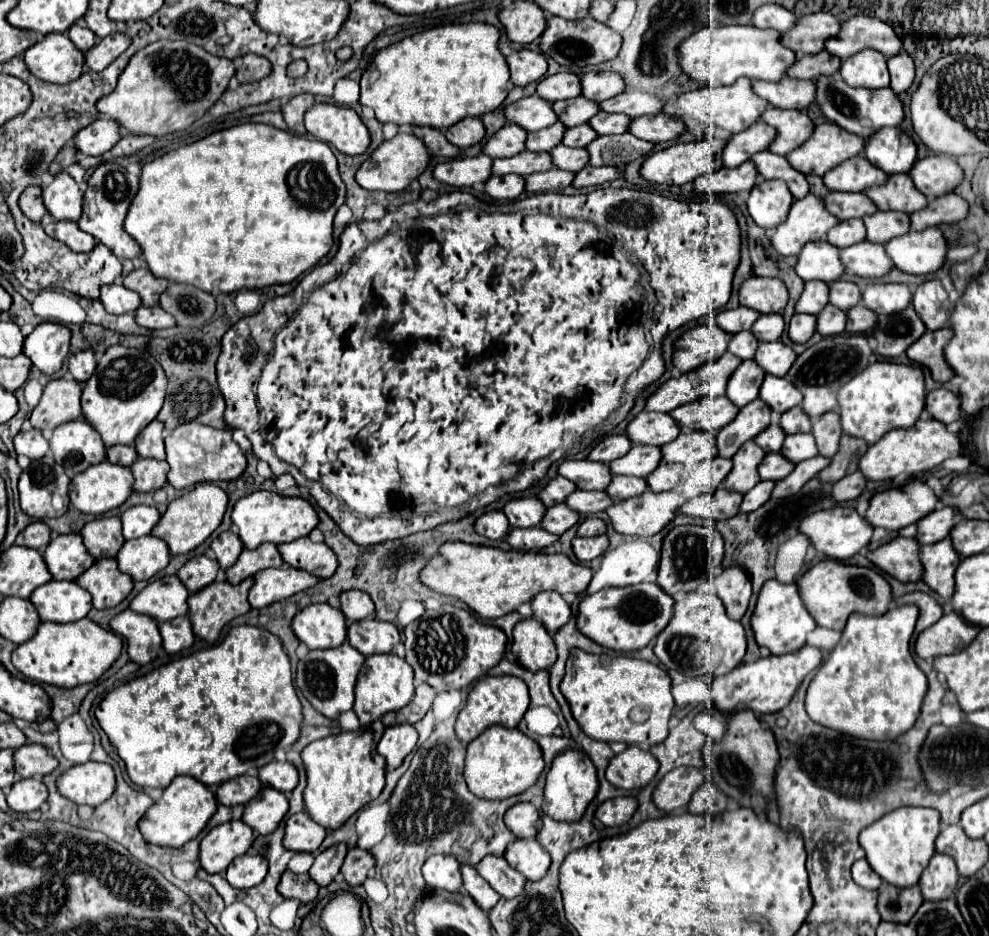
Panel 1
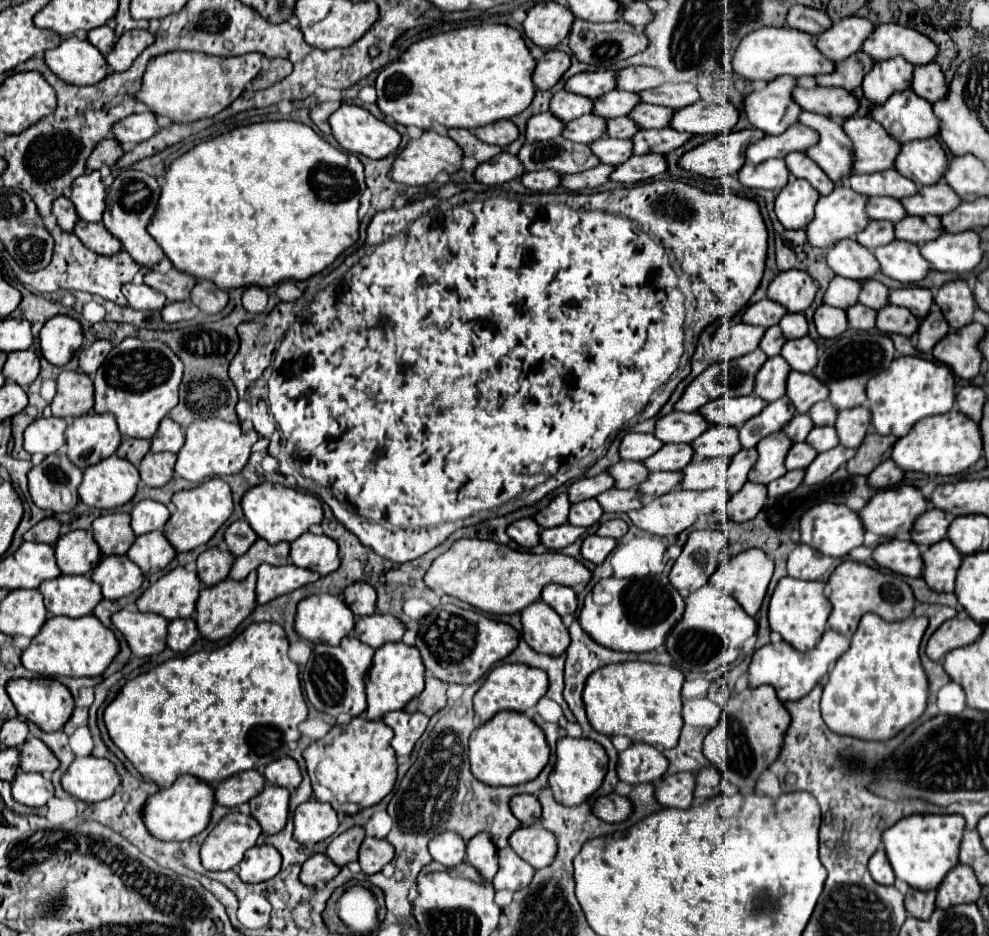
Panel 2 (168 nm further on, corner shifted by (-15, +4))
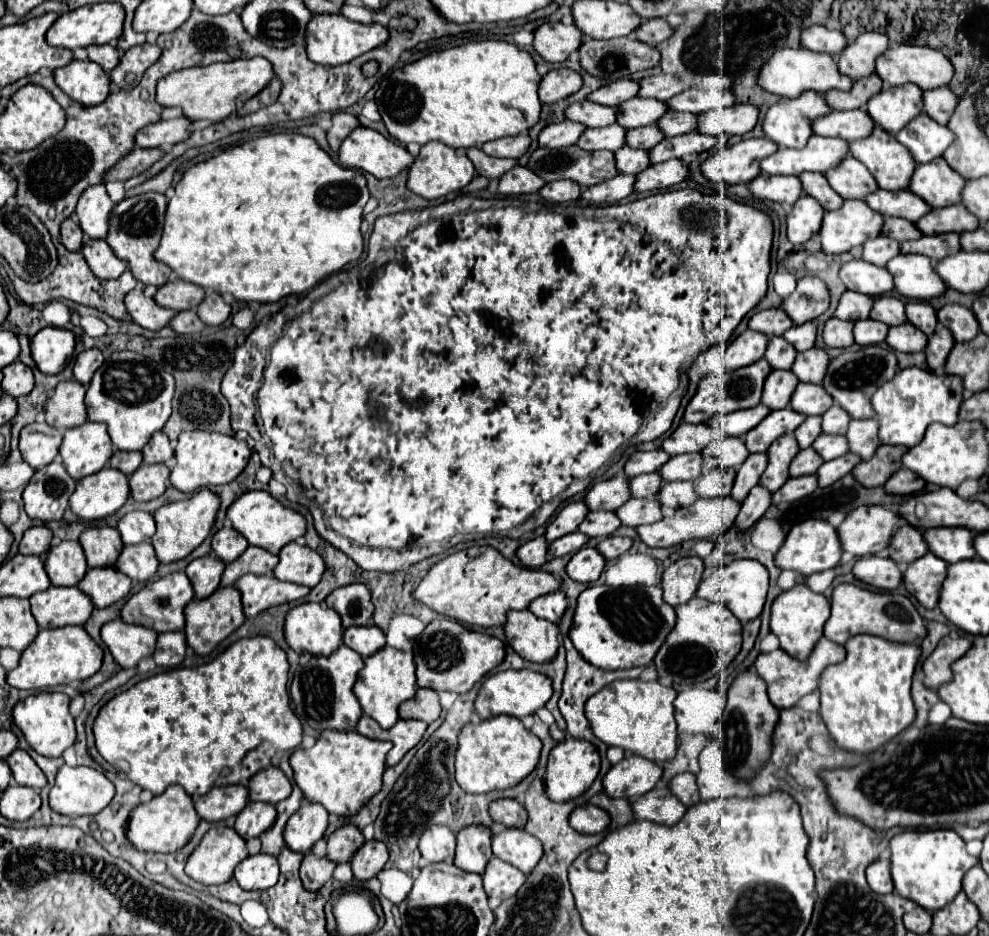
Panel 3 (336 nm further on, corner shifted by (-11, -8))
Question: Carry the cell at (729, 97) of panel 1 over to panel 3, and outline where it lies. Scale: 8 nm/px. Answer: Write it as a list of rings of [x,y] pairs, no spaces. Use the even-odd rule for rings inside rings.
[[[802,92],[796,98],[782,98],[780,102],[772,104],[766,114],[764,114],[764,122],[762,122],[762,130],[764,136],[772,142],[776,142],[780,148],[804,148],[804,144],[808,142],[808,138],[812,136],[812,128],[810,122],[816,116],[824,116],[828,114],[830,108],[824,102],[822,96],[818,96],[816,92]]]

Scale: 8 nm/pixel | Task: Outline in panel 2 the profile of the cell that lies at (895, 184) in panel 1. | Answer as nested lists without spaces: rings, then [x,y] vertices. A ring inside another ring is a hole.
[[[942,180],[934,186],[922,186],[916,196],[910,196],[902,202],[908,214],[912,216],[944,216],[960,206],[960,196]]]

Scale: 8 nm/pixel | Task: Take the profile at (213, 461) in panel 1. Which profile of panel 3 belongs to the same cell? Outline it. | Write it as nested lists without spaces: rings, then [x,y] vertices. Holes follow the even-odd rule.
[[[192,430],[182,432],[176,446],[176,466],[172,468],[170,482],[180,492],[194,492],[200,488],[208,488],[210,484],[228,484],[242,474],[250,460],[250,448],[244,440],[236,440],[232,436],[224,436],[218,432]]]

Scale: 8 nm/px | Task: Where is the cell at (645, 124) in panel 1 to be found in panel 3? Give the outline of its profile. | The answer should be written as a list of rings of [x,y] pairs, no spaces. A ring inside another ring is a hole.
[[[734,104],[722,110],[708,110],[698,114],[696,130],[706,136],[742,136],[750,132],[758,122],[758,108],[750,104]]]

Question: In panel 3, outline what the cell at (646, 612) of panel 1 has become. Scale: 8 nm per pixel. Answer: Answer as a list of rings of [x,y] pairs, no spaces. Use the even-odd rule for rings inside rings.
[[[658,584],[632,588],[590,586],[578,596],[570,640],[574,648],[584,656],[584,660],[596,668],[620,670],[632,666],[648,666],[674,624],[674,608],[664,602],[662,588]]]

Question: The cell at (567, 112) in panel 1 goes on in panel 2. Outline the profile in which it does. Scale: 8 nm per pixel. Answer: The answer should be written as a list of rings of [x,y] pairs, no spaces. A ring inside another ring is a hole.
[[[612,90],[612,92],[596,98],[594,102],[596,102],[594,114],[600,114],[604,118],[616,118],[616,116],[626,116],[628,112],[632,112],[640,104],[640,94]]]

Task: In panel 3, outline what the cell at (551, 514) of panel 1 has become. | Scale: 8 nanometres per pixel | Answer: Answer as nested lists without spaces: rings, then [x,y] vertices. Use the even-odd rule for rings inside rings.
[[[590,512],[586,520],[580,524],[580,532],[594,538],[594,536],[610,536],[620,526],[620,520],[614,512]]]

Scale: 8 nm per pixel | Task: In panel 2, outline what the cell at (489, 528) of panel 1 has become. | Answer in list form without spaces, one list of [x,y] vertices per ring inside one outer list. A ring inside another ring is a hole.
[[[532,518],[516,520],[514,524],[508,526],[508,536],[524,548],[532,548],[540,542],[540,526]]]

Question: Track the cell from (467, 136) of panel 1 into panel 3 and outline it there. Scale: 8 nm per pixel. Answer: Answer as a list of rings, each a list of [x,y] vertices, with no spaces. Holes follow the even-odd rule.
[[[518,134],[518,136],[508,136],[508,138],[500,138],[500,140],[482,144],[480,150],[496,158],[520,158],[528,150],[528,146],[530,146],[530,136]]]

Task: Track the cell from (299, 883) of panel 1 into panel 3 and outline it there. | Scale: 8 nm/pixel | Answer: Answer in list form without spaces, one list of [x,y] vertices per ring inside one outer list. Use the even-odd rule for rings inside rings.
[[[306,854],[300,866],[300,878],[304,888],[308,888],[308,892],[320,890],[328,880],[332,880],[334,868],[336,864],[328,858],[316,858],[312,854]]]

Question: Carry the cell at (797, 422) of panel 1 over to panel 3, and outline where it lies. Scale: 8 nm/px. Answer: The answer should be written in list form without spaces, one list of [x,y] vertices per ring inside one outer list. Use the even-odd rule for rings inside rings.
[[[834,404],[822,416],[822,432],[824,434],[846,434],[848,422],[850,422],[848,412],[844,412],[838,404]]]

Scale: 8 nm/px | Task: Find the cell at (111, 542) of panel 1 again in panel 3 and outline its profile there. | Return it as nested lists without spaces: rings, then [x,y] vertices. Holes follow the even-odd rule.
[[[88,528],[80,534],[80,544],[86,552],[88,568],[116,566],[116,560],[124,548],[120,532],[116,528]]]

